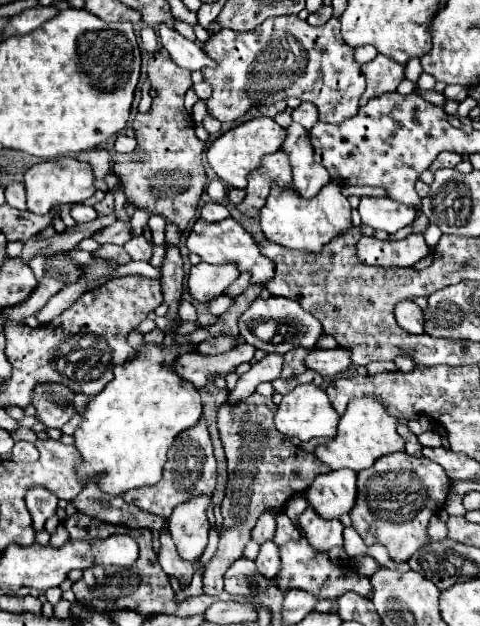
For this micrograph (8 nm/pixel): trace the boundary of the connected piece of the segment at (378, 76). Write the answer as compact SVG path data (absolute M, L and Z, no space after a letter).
M377 55L373 61L361 65L361 73L367 79L367 89L361 97L361 105L367 105L369 99L379 97L387 91L395 91L397 85L405 79L403 65L395 63L385 55Z

